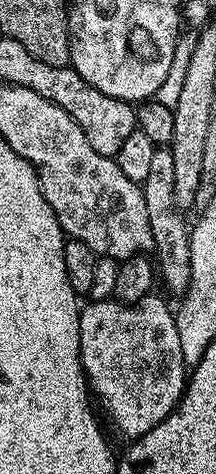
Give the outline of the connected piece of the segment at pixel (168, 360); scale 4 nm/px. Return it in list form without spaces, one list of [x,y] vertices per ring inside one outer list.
[[[146,296],[133,305],[125,305],[115,299],[89,300],[80,310],[80,365],[99,408],[108,412],[117,431],[127,439],[141,437],[146,435],[146,431],[158,427],[158,423],[172,414],[184,396],[186,366],[182,343],[178,340],[176,314],[173,306],[168,306],[162,298],[156,296]]]

